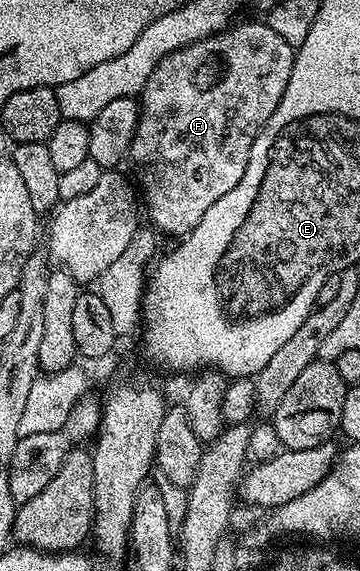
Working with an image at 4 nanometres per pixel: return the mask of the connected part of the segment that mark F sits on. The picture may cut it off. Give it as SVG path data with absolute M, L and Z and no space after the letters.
M266 22L238 24L162 58L138 94L140 117L132 139L130 160L136 163L142 204L148 207L151 227L157 233L165 232L175 238L187 236L222 194L234 190L234 186L242 182L250 158L250 146L254 146L254 138L270 114L278 110L282 94L286 94L290 70L294 70L296 49L279 34L274 34Z

